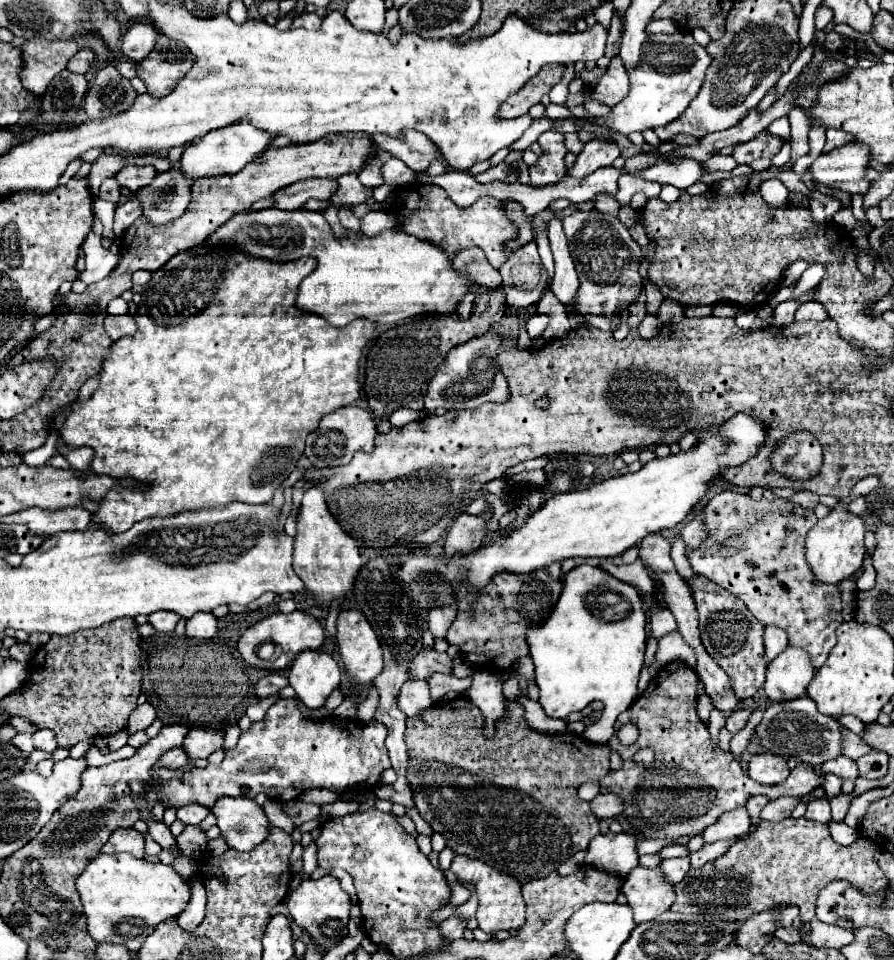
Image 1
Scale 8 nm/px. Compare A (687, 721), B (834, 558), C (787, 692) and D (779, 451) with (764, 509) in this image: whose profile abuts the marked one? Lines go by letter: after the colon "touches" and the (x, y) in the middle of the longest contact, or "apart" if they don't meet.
A: apart
B: touches (809, 564)
C: touches (806, 652)
D: apart

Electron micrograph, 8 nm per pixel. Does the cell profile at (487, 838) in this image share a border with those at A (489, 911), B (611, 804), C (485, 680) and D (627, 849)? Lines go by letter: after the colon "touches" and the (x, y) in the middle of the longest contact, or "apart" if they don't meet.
A: touches (488, 865)
B: touches (591, 812)
C: touches (473, 703)
D: touches (591, 840)

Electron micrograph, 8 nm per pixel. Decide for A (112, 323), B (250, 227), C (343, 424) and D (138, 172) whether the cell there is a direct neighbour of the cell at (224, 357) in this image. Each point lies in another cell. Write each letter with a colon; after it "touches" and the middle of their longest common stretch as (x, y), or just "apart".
A: touches (129, 335)
B: touches (299, 284)
C: touches (319, 422)
D: apart

